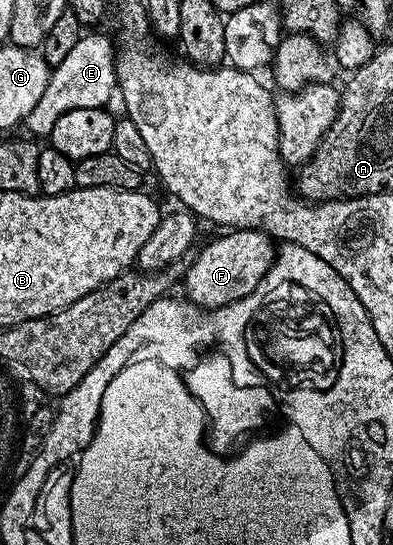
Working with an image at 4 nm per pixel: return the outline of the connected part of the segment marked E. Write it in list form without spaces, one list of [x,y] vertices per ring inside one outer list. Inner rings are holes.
[[[88,32],[81,35],[78,43],[74,44],[69,55],[60,65],[51,69],[46,89],[34,109],[25,118],[24,128],[33,137],[49,137],[54,123],[66,111],[75,108],[105,107],[108,100],[115,95],[116,84],[116,46],[115,43],[100,32]]]

